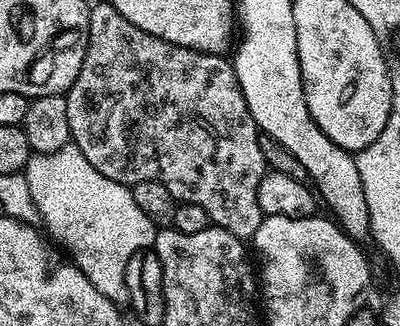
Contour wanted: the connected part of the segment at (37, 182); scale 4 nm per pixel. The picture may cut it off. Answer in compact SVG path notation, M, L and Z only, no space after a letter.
M74 145L54 149L54 153L33 154L22 173L26 177L26 185L30 185L30 197L34 197L34 205L38 205L43 230L59 244L65 256L78 269L82 269L82 273L86 273L90 285L94 285L102 297L117 305L127 304L126 265L134 253L147 251L155 244L158 230L150 217L138 209L138 201L134 201L131 186L110 181L110 177L102 177L102 173L98 173L98 169L94 169L94 165L90 165L90 161L86 161L86 157L82 157Z

